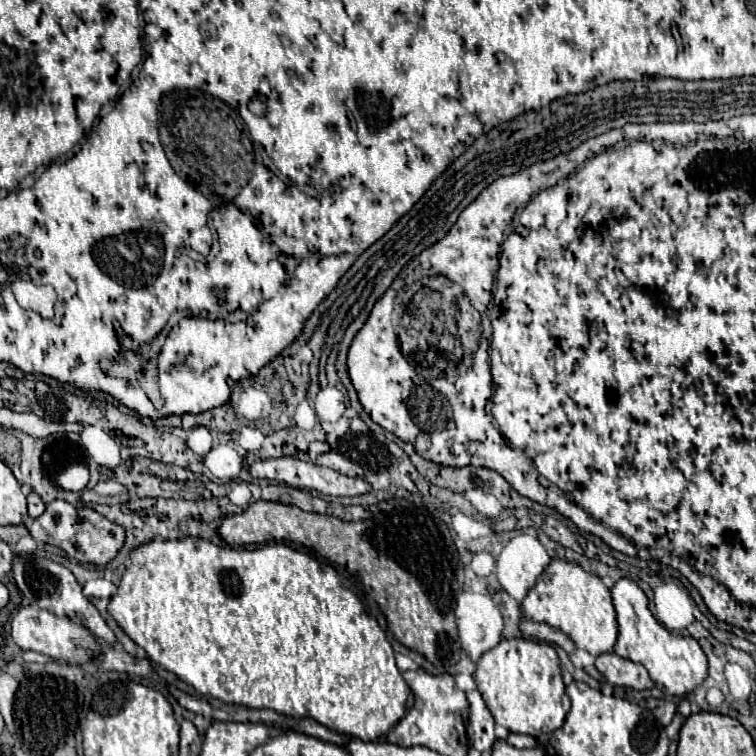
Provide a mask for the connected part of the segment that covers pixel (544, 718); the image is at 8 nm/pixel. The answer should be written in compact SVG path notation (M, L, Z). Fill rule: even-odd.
M527 638L501 640L477 660L473 678L495 724L505 726L509 732L539 738L563 726L563 716L569 712L569 700L563 698L565 684L561 680L559 656L551 644Z

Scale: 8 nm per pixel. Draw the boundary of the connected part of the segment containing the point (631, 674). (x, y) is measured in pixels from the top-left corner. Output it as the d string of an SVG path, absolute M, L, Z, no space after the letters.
M605 652L605 654L597 656L595 666L607 678L607 682L611 682L615 686L633 688L633 690L649 690L655 686L653 680L649 678L647 670L641 664L621 658L615 652Z

